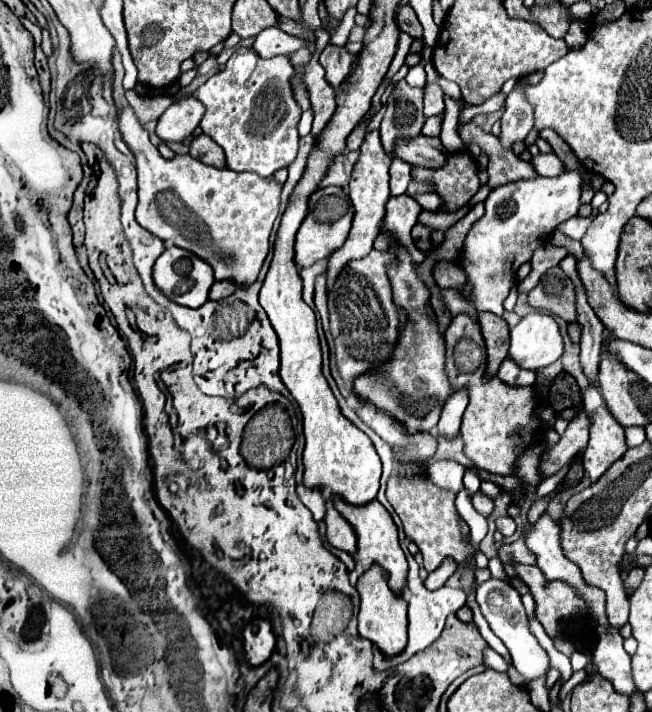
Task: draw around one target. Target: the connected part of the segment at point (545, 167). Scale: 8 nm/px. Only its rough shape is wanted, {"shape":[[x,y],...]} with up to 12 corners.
{"shape":[[555,154],[533,156],[539,176],[557,176],[565,172]]}

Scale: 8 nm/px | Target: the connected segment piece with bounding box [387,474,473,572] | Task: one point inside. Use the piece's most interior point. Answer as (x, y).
(429, 518)

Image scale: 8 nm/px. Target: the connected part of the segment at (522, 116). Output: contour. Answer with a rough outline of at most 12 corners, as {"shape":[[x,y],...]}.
{"shape":[[513,88],[505,100],[499,142],[513,150],[533,128],[533,108]]}

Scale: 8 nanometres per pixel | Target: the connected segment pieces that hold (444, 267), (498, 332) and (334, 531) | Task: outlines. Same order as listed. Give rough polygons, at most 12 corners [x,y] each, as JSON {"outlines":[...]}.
{"outlines":[[[439,262],[435,282],[439,288],[469,292],[465,272],[457,264]],[[481,314],[487,374],[493,376],[509,350],[509,326]],[[327,502],[327,540],[349,554],[357,550],[357,534]]]}

